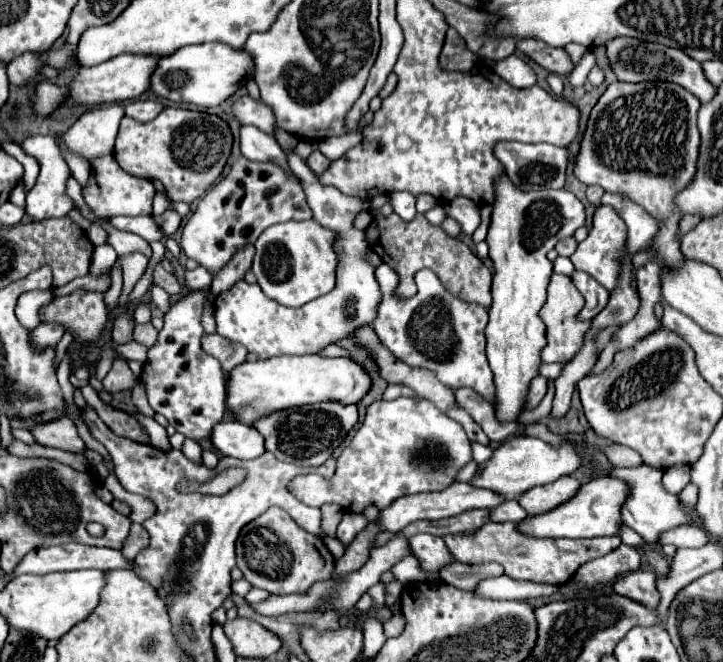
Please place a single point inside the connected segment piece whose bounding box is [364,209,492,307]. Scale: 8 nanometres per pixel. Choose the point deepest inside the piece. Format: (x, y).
(407, 246)

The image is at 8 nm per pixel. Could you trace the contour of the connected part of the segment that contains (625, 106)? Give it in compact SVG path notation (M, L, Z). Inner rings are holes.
M614 81L592 107L580 151L574 159L576 179L632 199L660 221L660 231L654 239L658 247L656 259L668 265L680 265L682 261L676 237L680 213L672 209L672 197L684 189L696 173L700 145L696 127L698 107L700 101L676 83Z

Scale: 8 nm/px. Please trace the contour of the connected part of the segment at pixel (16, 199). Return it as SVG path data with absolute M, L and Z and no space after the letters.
M20 179L12 191L10 191L10 201L18 207L24 207L24 201L26 201L26 187L24 187L24 179Z

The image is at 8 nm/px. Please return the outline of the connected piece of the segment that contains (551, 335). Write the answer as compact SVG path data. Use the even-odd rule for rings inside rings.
M552 275L548 285L548 297L544 307L540 309L540 319L546 325L546 347L542 349L542 363L564 363L568 357L576 355L576 349L584 341L584 333L588 331L588 321L576 321L576 313L582 309L584 297L572 285L568 275Z

